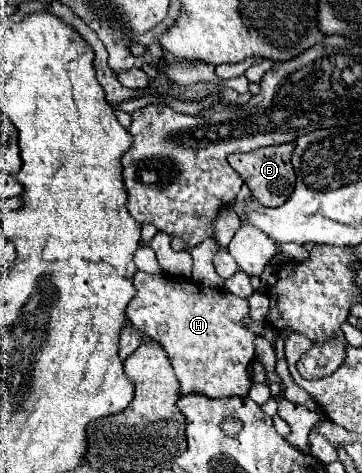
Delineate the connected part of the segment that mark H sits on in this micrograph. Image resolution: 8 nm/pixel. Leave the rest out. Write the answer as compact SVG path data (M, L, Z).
M134 274L136 296L130 300L126 308L126 316L130 322L152 340L160 342L166 350L174 374L180 382L180 396L202 394L208 398L230 398L230 396L246 396L252 380L248 374L248 364L254 360L254 340L256 334L248 328L246 320L250 320L250 306L244 298L238 298L222 288L216 290L216 302L212 302L212 288L200 286L192 280L172 278L166 274Z

